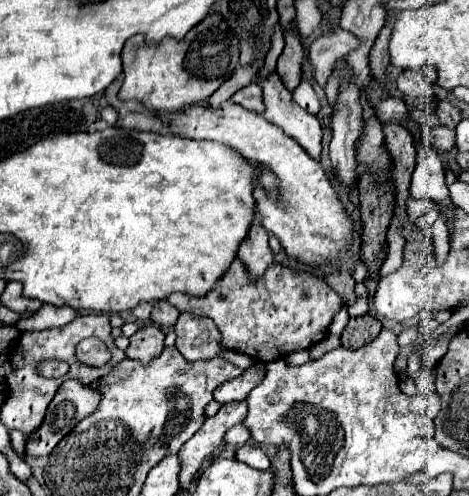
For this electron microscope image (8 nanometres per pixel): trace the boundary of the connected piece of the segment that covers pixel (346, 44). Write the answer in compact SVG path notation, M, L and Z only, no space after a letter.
M331 28L327 34L317 36L307 48L307 60L313 70L313 76L321 88L325 88L327 78L335 64L347 56L355 46L357 38L353 34L345 34L341 28Z

